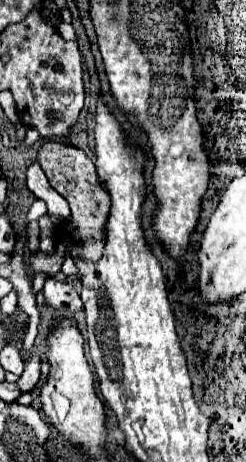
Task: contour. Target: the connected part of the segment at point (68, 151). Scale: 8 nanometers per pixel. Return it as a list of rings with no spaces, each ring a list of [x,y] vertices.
[[[41,141],[41,149],[37,155],[37,161],[41,169],[45,171],[51,187],[65,195],[71,207],[71,219],[59,229],[59,241],[57,241],[57,253],[55,255],[31,255],[31,269],[33,271],[47,271],[51,277],[61,269],[63,265],[63,251],[65,247],[71,249],[71,255],[87,257],[89,261],[99,261],[99,253],[103,251],[103,225],[107,221],[107,209],[109,209],[109,197],[103,193],[103,189],[97,185],[95,177],[95,165],[93,161],[77,147],[71,147],[67,143],[57,141]]]

